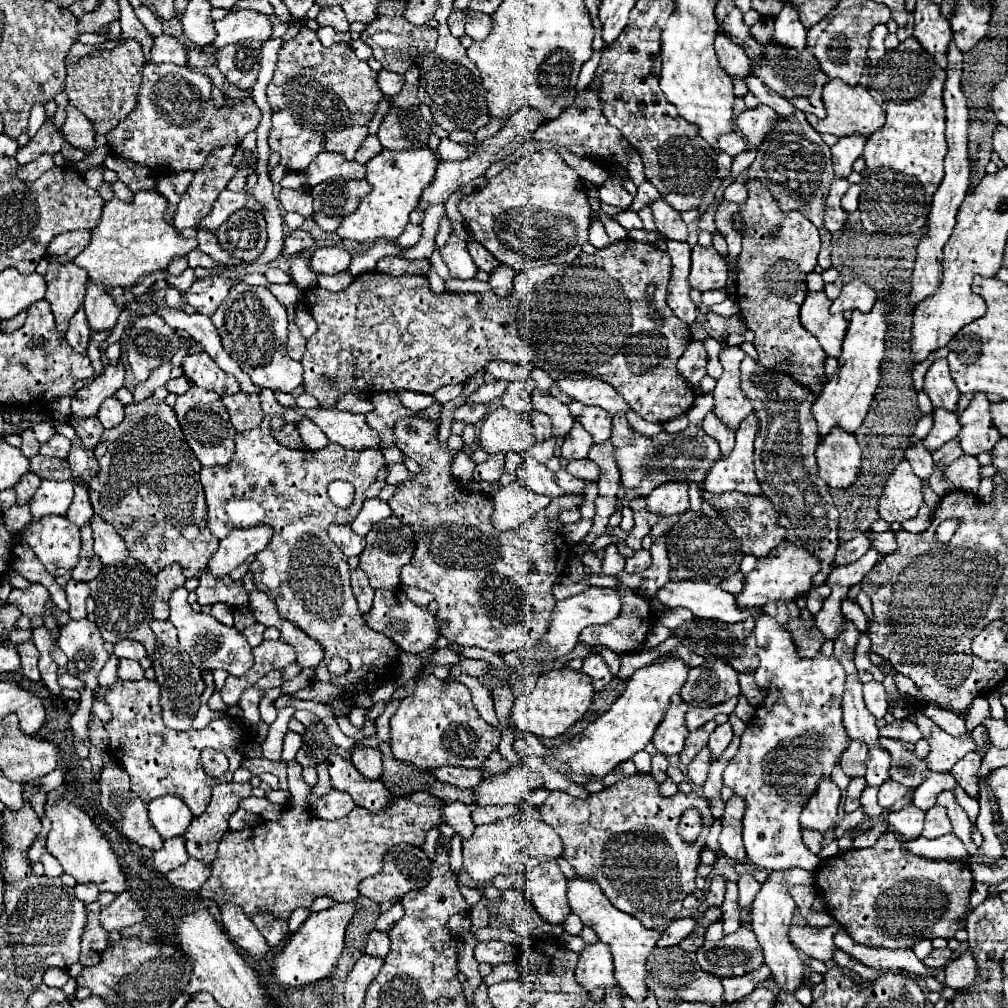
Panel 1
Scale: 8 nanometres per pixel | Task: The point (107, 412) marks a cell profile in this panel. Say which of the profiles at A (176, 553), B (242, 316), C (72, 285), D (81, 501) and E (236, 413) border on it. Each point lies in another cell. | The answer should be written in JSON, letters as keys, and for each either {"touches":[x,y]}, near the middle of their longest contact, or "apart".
{"A":{"touches":[120,421]},"B":"apart","C":"apart","D":"apart","E":"apart"}

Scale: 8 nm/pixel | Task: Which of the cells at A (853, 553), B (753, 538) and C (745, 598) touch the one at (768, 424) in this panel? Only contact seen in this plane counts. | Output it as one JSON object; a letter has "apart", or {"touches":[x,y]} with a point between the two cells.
{"A":{"touches":[835,554]},"B":{"touches":[777,513]},"C":{"touches":[809,553]}}

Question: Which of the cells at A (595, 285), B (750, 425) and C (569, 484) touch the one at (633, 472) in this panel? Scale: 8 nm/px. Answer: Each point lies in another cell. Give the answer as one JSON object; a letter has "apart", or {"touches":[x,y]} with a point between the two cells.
{"A":{"touches":[691,406]},"B":{"touches":[711,467]},"C":"apart"}

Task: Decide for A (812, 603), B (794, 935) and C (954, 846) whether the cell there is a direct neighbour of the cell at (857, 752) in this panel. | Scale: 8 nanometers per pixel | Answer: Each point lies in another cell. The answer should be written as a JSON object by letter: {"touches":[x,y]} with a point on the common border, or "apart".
{"A":"apart","B":"apart","C":"apart"}

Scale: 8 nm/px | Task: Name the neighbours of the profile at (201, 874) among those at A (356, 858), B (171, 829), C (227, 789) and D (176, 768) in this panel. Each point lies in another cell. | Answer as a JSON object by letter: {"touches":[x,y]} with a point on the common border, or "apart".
{"A":{"touches":[206,879]},"B":"apart","C":{"touches":[200,860]},"D":"apart"}

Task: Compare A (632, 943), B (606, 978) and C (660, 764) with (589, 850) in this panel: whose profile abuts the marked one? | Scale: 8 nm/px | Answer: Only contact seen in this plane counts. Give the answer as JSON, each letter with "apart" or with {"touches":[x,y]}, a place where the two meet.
{"A":{"touches":[617,907]},"B":"apart","C":{"touches":[654,777]}}

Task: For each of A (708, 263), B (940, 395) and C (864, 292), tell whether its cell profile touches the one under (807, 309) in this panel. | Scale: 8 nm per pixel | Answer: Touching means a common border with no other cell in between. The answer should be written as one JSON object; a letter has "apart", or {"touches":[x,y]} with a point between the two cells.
{"A":"apart","B":"apart","C":{"touches":[832,311]}}

